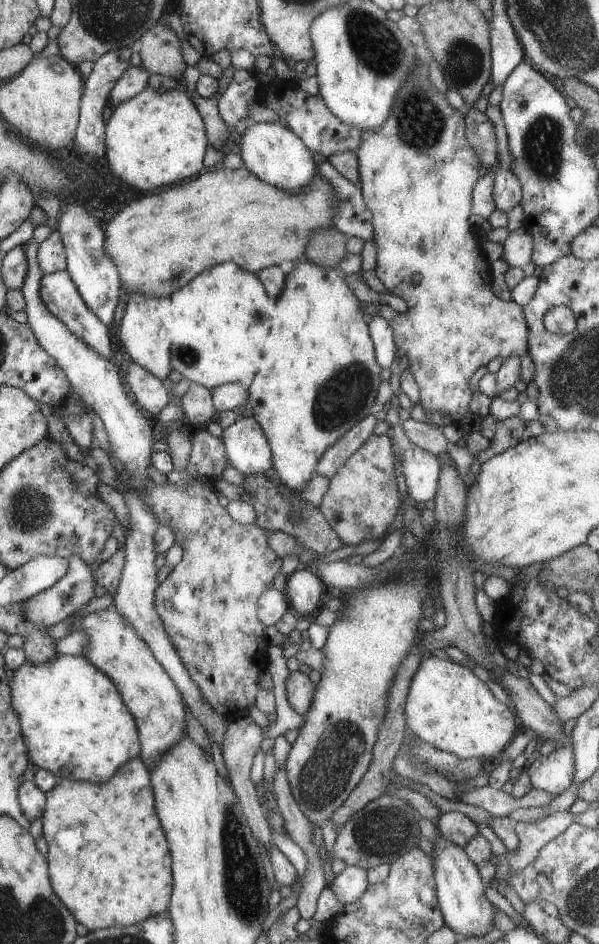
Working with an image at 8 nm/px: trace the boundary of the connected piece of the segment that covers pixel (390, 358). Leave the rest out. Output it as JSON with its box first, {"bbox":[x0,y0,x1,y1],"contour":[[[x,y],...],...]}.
{"bbox":[368,317,396,369],"contour":[[[383,317],[368,319],[369,336],[375,347],[375,360],[380,368],[390,369],[396,358],[396,346],[390,324]]]}

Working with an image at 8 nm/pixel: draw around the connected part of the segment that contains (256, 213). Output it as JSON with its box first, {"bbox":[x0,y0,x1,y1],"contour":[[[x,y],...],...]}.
{"bbox":[103,165,334,298],"contour":[[[222,165],[211,168],[208,174],[202,174],[190,182],[180,183],[180,186],[174,186],[170,190],[164,190],[160,194],[154,194],[154,196],[142,196],[134,202],[130,202],[126,208],[122,208],[120,212],[116,213],[116,216],[112,220],[106,222],[106,228],[103,228],[104,232],[104,249],[105,254],[111,259],[111,262],[116,266],[119,280],[122,288],[126,290],[126,293],[132,295],[133,293],[139,293],[153,298],[165,298],[170,297],[172,292],[176,292],[188,284],[194,276],[197,276],[206,268],[206,266],[214,266],[214,264],[220,264],[220,262],[234,262],[238,264],[240,268],[244,268],[247,272],[258,274],[262,269],[266,269],[284,260],[292,260],[292,262],[301,261],[301,256],[304,253],[304,248],[308,239],[308,236],[312,231],[319,229],[320,227],[334,227],[332,223],[333,207],[331,206],[331,198],[333,197],[333,191],[331,187],[319,178],[316,174],[313,182],[302,193],[286,193],[280,191],[277,187],[261,182],[256,179],[245,167],[239,170],[229,170]]]}

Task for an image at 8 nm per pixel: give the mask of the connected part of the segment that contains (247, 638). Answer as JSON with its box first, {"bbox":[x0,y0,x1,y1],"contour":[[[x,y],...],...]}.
{"bbox":[144,480,283,721],"contour":[[[151,480],[149,488],[145,491],[144,498],[153,507],[153,511],[159,516],[161,525],[168,524],[174,527],[176,532],[176,542],[184,549],[184,556],[174,567],[170,575],[158,586],[155,597],[155,608],[158,615],[161,616],[163,624],[167,629],[173,644],[177,648],[178,655],[189,671],[191,678],[198,684],[205,700],[224,718],[229,721],[240,719],[249,715],[250,710],[255,706],[255,701],[259,692],[259,679],[261,672],[267,667],[267,652],[272,648],[269,645],[269,638],[266,635],[266,626],[258,619],[257,603],[259,597],[273,584],[276,574],[278,574],[283,565],[283,560],[276,552],[273,552],[267,542],[267,532],[260,529],[257,525],[242,525],[234,521],[227,508],[220,506],[218,498],[220,495],[212,487],[210,482],[196,482],[191,486],[175,486],[172,483],[167,485],[156,484]]]}

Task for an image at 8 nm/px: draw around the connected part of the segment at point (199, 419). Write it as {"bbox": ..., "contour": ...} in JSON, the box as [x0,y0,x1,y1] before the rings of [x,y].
{"bbox":[181,384,214,429],"contour":[[[191,384],[188,392],[181,398],[181,408],[187,426],[192,429],[203,429],[214,417],[213,390],[201,385]]]}

